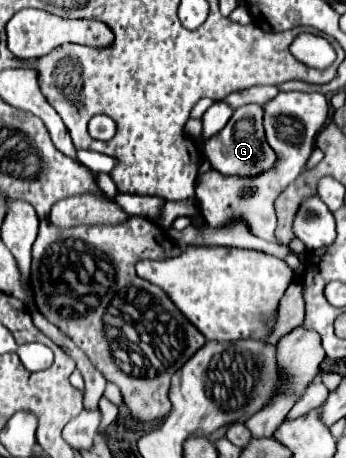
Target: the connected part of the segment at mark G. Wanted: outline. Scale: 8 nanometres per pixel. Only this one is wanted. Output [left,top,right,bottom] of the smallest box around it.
[203,105,277,177]

